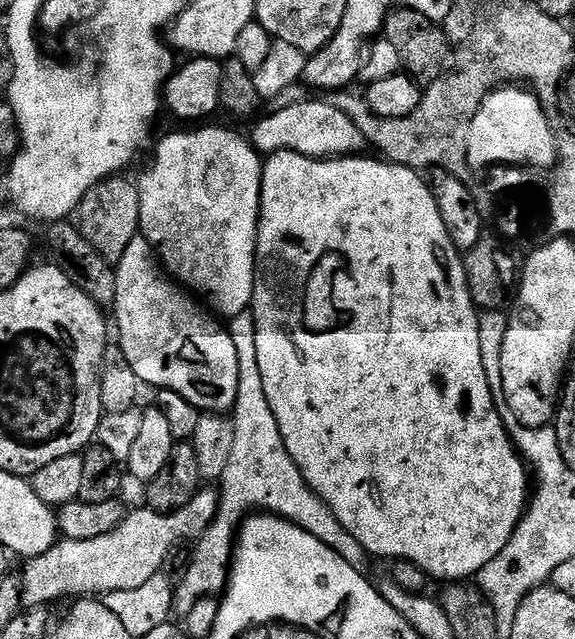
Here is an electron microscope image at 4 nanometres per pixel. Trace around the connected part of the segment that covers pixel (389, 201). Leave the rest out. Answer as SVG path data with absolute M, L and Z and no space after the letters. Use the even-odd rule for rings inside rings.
M283 150L277 154L267 155L263 163L264 175L262 176L262 188L260 189L260 223L256 233L256 279L254 280L254 296L250 307L250 317L256 335L254 336L254 365L258 368L262 388L266 388L266 400L270 400L270 412L274 412L274 420L278 420L278 428L282 432L282 440L286 444L286 452L298 464L306 484L315 492L323 502L328 505L330 512L338 516L338 524L362 544L365 555L376 558L388 558L387 560L410 560L418 564L428 573L429 579L436 580L441 578L441 583L456 584L461 580L468 580L471 576L479 575L480 569L514 536L514 528L522 520L524 511L530 501L530 471L523 458L512 444L508 437L504 421L500 419L498 408L494 404L494 396L490 392L490 384L486 380L486 368L482 368L482 344L478 344L478 324L480 323L480 314L478 307L472 302L472 297L468 291L468 281L464 271L464 260L461 251L457 250L456 245L450 240L450 232L442 220L442 212L438 212L438 204L432 195L431 185L424 182L417 171L411 170L409 166L396 166L387 160L377 160L375 157L364 158L365 156L349 156L347 158L307 158L293 150Z

